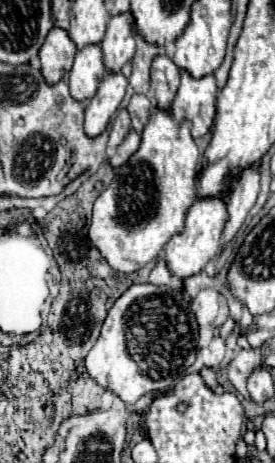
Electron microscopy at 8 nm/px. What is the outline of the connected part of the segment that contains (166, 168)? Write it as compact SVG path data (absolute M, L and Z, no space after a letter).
M153 107L141 133L139 149L93 203L89 241L115 271L139 271L163 253L173 235L183 231L185 213L197 197L197 163L199 149L191 137L191 121L177 123L171 111Z

